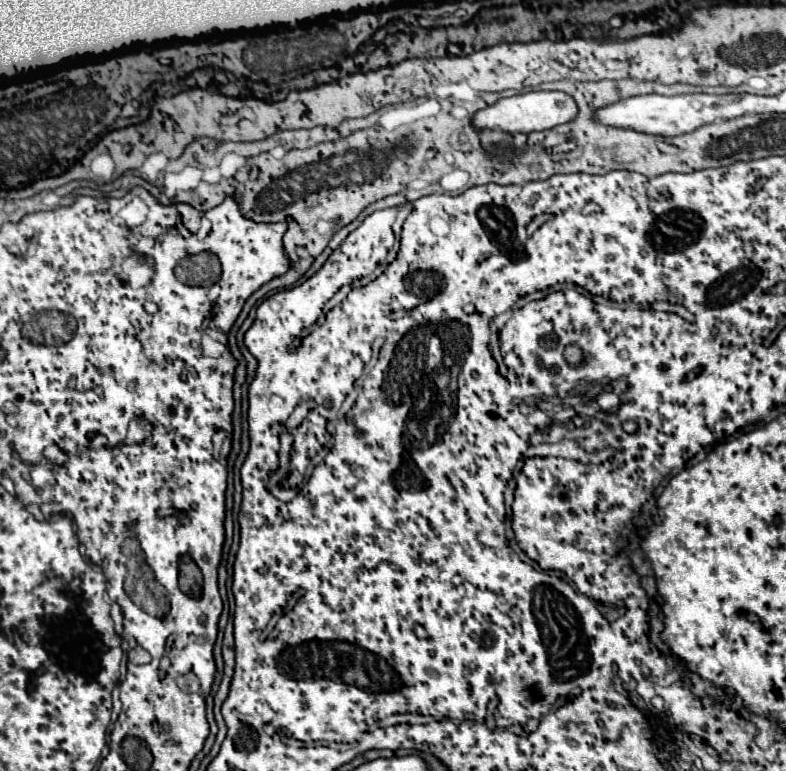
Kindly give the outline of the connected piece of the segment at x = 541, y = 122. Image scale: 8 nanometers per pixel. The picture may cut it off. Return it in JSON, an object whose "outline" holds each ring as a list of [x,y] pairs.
{"outline":[[[533,91],[533,93],[525,93],[525,95],[499,99],[497,103],[477,111],[477,115],[473,117],[473,125],[477,129],[499,127],[509,133],[513,133],[513,131],[529,133],[529,131],[545,131],[545,129],[553,129],[563,123],[571,123],[577,117],[577,113],[579,113],[579,107],[569,93],[565,93],[565,91]]]}

